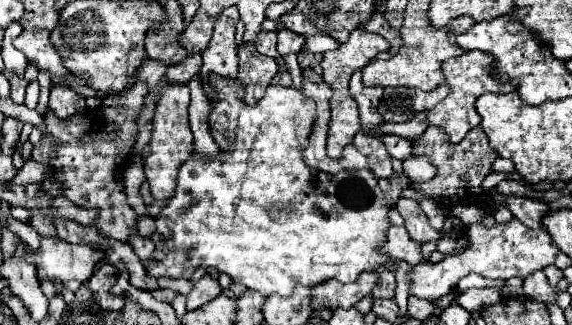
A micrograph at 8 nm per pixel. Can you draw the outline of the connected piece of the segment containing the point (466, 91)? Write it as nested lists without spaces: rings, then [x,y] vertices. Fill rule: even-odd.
[[[470,50],[464,52],[458,58],[450,58],[446,60],[446,64],[442,64],[442,72],[446,78],[446,84],[450,86],[452,94],[446,96],[446,100],[442,100],[442,104],[436,104],[430,112],[428,112],[428,122],[432,126],[440,126],[452,142],[460,142],[472,128],[476,128],[480,124],[480,116],[476,112],[476,100],[486,94],[486,92],[512,92],[516,90],[514,84],[504,82],[504,80],[494,80],[494,56],[486,54],[486,52],[478,52],[478,50]]]

